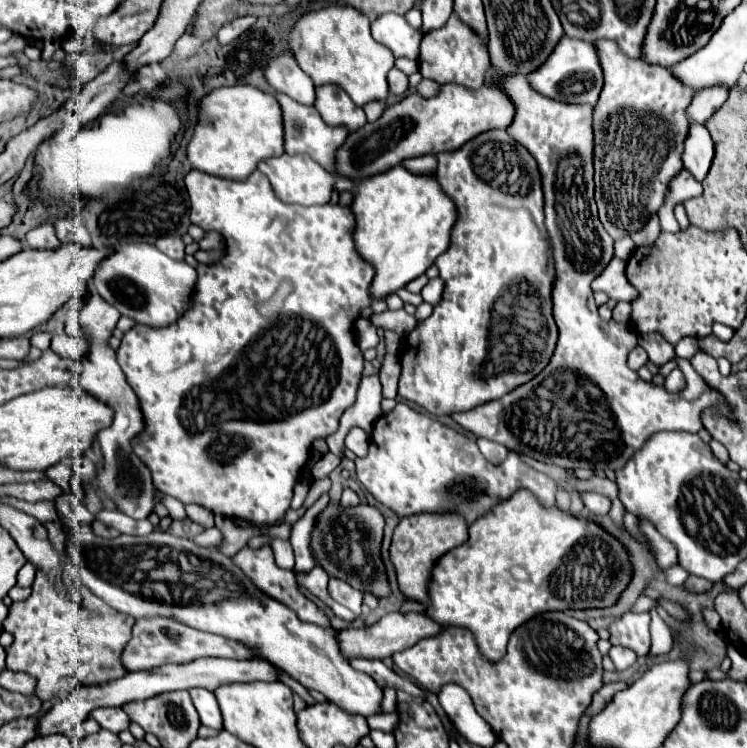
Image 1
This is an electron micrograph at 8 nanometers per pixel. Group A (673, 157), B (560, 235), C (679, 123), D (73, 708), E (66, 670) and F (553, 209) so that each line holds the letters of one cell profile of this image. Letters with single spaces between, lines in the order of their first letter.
A C
B F
D
E

